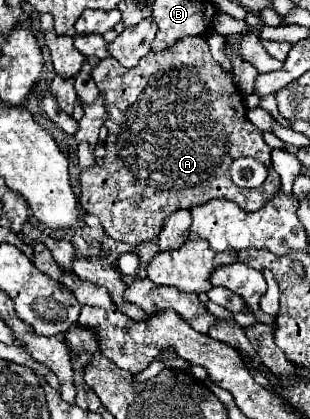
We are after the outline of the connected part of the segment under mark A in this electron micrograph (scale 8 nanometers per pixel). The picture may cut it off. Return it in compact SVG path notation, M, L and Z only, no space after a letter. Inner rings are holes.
M185 37L185 39L181 39L179 43L175 43L173 49L163 51L161 55L149 51L149 53L139 61L139 65L133 67L133 69L125 69L125 67L123 67L121 63L117 63L113 57L101 59L99 65L93 67L91 77L93 77L93 81L97 83L99 91L101 91L101 93L105 95L105 99L107 99L109 117L107 117L107 121L105 121L105 127L109 129L109 137L107 137L107 143L105 143L107 155L103 157L103 165L95 165L95 167L89 167L89 169L83 169L83 171L81 171L81 197L79 197L79 201L81 201L81 205L83 205L83 209L85 209L87 213L93 213L93 215L99 217L99 221L101 221L105 233L107 233L109 237L113 237L115 241L123 241L123 243L129 243L129 245L137 245L137 243L143 243L143 241L155 241L155 239L157 239L157 231L161 231L161 223L165 221L165 215L171 215L171 213L177 211L177 209L193 209L193 207L203 205L203 203L207 203L207 201L211 201L211 199L217 199L217 197L219 197L219 199L229 199L229 201L237 203L239 207L243 207L245 211L257 211L257 209L265 203L265 199L269 199L269 195L275 195L275 191L279 189L281 181L279 181L279 175L275 173L275 169L273 169L273 165L271 165L271 149L269 149L269 145L263 141L261 131L257 131L257 127L253 127L253 123L249 123L249 119L245 119L245 111L247 111L247 107L245 107L245 97L243 97L241 91L237 89L237 85L235 85L235 81L233 81L233 75L225 73L225 71L221 69L221 65L211 57L209 45L207 45L205 39L201 39L201 37ZM249 155L251 155L253 159L261 161L261 163L267 167L267 171L269 171L265 183L263 183L261 187L257 187L257 189L241 189L241 187L233 185L233 183L231 183L231 177L229 177L229 165L233 163L233 159L249 157Z

